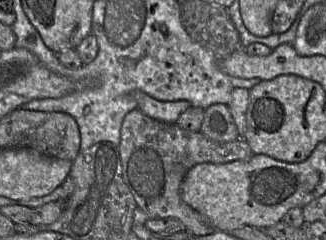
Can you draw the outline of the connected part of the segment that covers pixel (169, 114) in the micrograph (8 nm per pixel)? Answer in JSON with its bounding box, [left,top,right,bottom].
[133,91,192,123]

